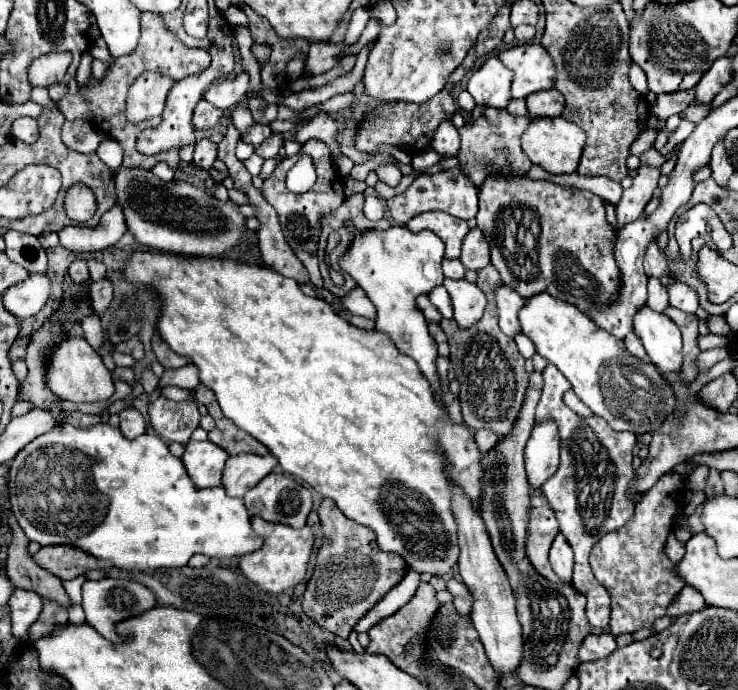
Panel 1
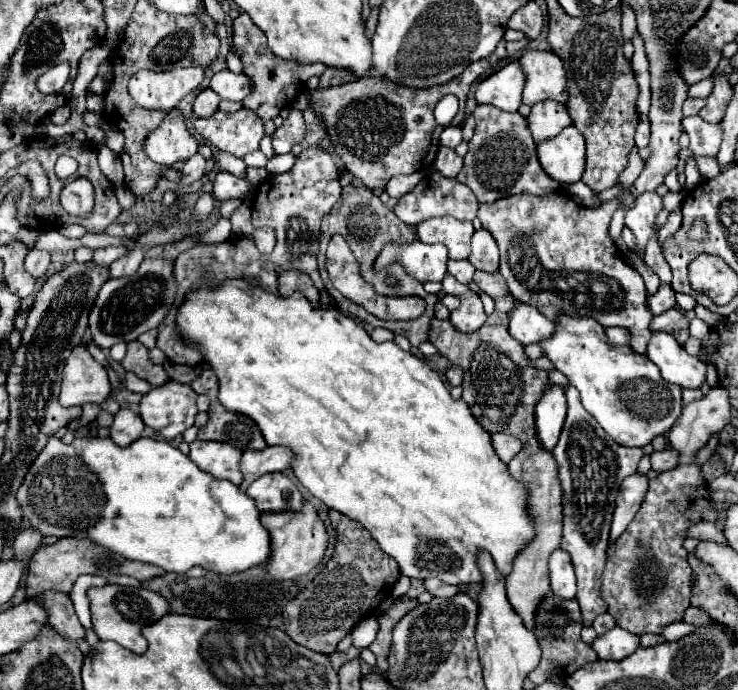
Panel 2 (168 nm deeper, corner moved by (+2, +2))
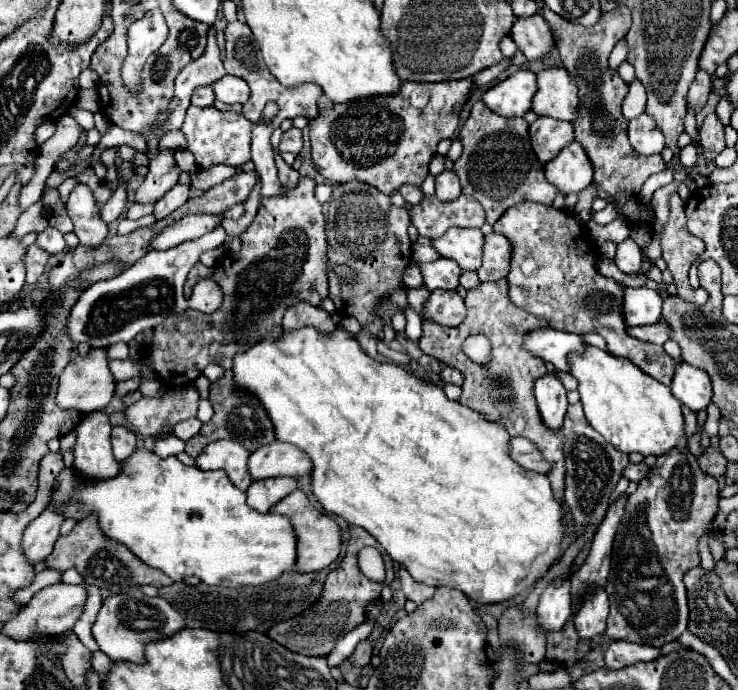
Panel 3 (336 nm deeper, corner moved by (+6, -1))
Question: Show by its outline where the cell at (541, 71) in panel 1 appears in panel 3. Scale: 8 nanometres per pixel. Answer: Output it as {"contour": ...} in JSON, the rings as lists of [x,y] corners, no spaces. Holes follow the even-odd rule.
{"contour":[[[543,68],[537,74],[537,92],[531,110],[537,116],[553,116],[573,122],[577,118],[577,86],[563,68]]]}

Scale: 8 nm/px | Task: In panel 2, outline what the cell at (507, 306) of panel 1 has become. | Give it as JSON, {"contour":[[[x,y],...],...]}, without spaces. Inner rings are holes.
{"contour":[[[517,303],[515,311],[511,311],[509,315],[509,329],[521,345],[531,345],[539,343],[539,339],[547,339],[549,335],[553,335],[555,323],[543,317],[535,307]]]}

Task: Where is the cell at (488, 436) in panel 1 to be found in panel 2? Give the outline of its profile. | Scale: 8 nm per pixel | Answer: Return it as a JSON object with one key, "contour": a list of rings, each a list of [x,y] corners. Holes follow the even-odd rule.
{"contour":[[[495,433],[493,435],[493,447],[497,451],[497,455],[503,459],[503,463],[509,463],[519,451],[521,451],[521,441],[515,439],[513,435],[505,435],[505,433]]]}

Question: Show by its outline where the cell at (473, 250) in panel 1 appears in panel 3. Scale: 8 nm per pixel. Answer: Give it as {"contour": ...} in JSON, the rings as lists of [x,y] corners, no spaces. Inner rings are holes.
{"contour":[[[487,234],[483,242],[483,264],[477,270],[477,276],[481,282],[493,282],[501,280],[509,272],[509,260],[511,260],[511,244],[503,234]]]}

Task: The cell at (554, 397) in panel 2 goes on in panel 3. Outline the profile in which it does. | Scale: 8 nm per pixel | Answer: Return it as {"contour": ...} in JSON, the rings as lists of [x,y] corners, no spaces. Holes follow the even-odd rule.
{"contour":[[[553,374],[541,376],[535,382],[535,398],[543,424],[549,430],[559,430],[567,412],[567,396],[559,378]]]}

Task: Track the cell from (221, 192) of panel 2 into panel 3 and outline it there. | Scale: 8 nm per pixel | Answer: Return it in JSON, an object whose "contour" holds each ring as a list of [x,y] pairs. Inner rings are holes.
{"contour":[[[217,226],[207,236],[183,242],[167,252],[147,252],[139,262],[123,270],[119,276],[89,286],[71,310],[67,334],[73,338],[73,342],[87,342],[93,348],[107,348],[115,342],[131,342],[139,332],[179,316],[189,308],[183,296],[187,272],[199,262],[201,252],[221,246],[223,240],[225,230],[223,226]]]}

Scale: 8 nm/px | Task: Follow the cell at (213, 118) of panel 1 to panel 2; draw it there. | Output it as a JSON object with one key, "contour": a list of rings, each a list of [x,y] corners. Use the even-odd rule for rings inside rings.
{"contour":[[[207,87],[207,89],[203,89],[203,91],[197,95],[197,99],[195,99],[195,103],[193,103],[193,113],[199,115],[199,117],[213,115],[213,113],[217,111],[217,107],[219,107],[219,101],[221,101],[221,97],[215,95],[215,91]]]}

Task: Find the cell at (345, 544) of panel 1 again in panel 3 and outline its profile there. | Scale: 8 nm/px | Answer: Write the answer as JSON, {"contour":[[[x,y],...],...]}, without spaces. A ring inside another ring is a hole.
{"contour":[[[349,526],[349,534],[351,534],[351,538],[347,544],[347,554],[341,560],[341,564],[327,574],[325,584],[323,584],[323,594],[319,596],[315,606],[311,606],[311,610],[305,610],[303,614],[299,614],[295,618],[289,618],[287,622],[279,622],[279,624],[271,626],[271,632],[267,632],[275,642],[289,648],[291,652],[297,652],[303,656],[327,656],[339,638],[343,638],[347,632],[351,632],[361,622],[365,622],[367,606],[381,598],[381,584],[371,582],[367,576],[361,574],[361,570],[357,566],[357,554],[361,548],[375,546],[381,552],[383,562],[385,562],[385,570],[387,570],[385,582],[391,584],[395,578],[393,560],[385,554],[381,544],[367,530],[363,530],[359,526]]]}

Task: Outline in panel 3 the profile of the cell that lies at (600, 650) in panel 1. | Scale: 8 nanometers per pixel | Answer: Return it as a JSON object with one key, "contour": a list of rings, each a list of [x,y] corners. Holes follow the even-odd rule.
{"contour":[[[615,640],[605,650],[605,666],[611,670],[621,670],[635,662],[647,662],[659,658],[659,650],[647,644],[633,644],[627,640]]]}

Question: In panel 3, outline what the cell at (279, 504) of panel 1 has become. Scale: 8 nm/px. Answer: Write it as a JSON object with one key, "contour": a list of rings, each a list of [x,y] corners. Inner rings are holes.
{"contour":[[[267,478],[255,480],[247,488],[247,504],[257,512],[267,512],[271,506],[281,502],[283,496],[291,494],[297,488],[295,478]]]}

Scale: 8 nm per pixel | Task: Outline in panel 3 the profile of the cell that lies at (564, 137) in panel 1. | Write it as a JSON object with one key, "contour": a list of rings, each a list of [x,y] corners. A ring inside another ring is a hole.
{"contour":[[[571,142],[551,162],[547,162],[545,178],[563,194],[581,192],[587,188],[593,180],[593,168],[581,144]]]}

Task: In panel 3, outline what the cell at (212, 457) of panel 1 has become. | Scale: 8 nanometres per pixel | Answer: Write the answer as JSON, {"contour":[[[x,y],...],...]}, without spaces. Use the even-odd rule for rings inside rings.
{"contour":[[[219,440],[205,446],[203,454],[195,458],[195,466],[203,470],[223,470],[229,480],[239,488],[247,490],[251,484],[251,476],[247,472],[249,452],[235,440]]]}

